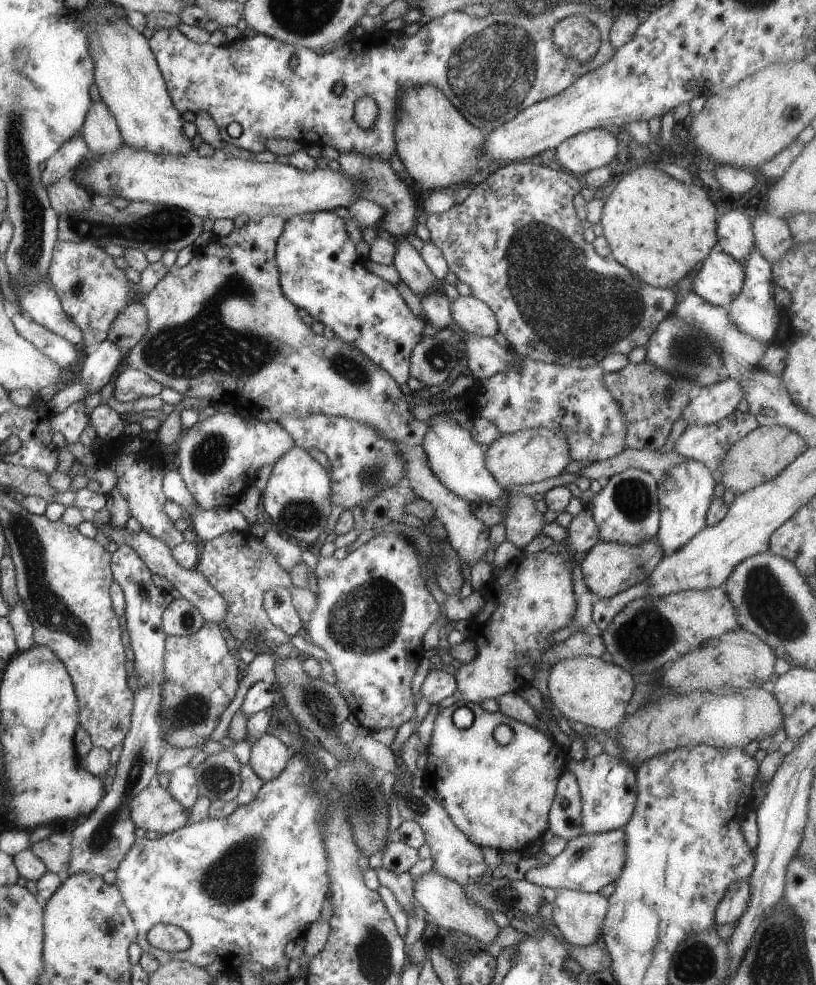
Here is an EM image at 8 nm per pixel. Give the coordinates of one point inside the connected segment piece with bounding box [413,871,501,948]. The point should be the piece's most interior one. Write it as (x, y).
(445, 901)

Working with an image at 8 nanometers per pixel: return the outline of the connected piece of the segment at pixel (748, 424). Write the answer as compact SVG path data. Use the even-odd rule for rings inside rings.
M734 410L716 424L689 426L678 438L674 450L714 470L730 447L759 425L750 412Z

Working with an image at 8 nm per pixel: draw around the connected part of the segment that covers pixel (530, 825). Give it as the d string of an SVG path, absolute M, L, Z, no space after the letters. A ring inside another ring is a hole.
M464 701L456 702L456 704L439 710L432 732L432 741L426 750L427 765L425 767L425 775L423 782L423 789L446 810L452 822L464 833L475 845L479 847L486 846L486 848L495 848L500 854L502 852L521 852L532 844L535 840L545 840L549 836L549 810L551 809L553 800L555 799L557 787L559 786L560 777L566 772L565 765L567 764L568 752L564 752L562 747L558 745L557 741L545 734L542 730L534 727L534 725L527 725L523 722L518 722L515 718L502 714L502 711L488 712L482 708L479 703L469 703ZM465 706L470 708L474 714L473 724L469 728L459 728L452 721L452 714L458 708ZM500 724L508 724L513 730L513 739L506 745L500 745L494 739L494 730Z

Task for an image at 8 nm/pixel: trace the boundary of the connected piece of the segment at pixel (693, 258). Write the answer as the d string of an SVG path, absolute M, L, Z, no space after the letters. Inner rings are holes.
M643 164L635 165L632 172L626 173L626 175L622 176L622 179L618 181L610 196L606 198L600 221L602 223L603 235L607 238L611 248L610 255L614 257L614 260L617 260L620 264L623 264L634 274L637 274L638 277L650 286L676 290L678 282L694 270L694 268L697 267L698 262L702 262L715 247L718 240L717 219L718 210L716 210L716 206L714 206L714 203L712 203L710 198L708 198L708 194L704 192L704 186L700 186L698 183L695 185L683 183L671 175L668 175L668 173L664 172L658 166Z

